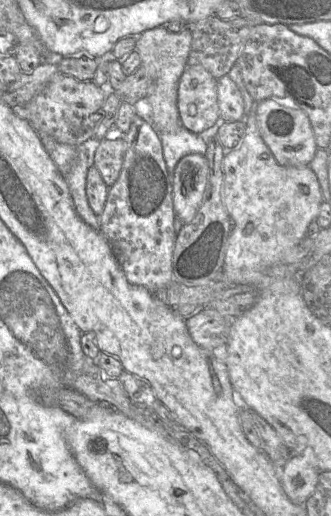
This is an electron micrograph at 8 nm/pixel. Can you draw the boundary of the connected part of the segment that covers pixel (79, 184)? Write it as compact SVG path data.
M93 139L86 140L77 145L77 155L73 161L70 172L64 176L72 196L75 209L81 219L94 229L100 229L99 216L89 205L86 195L86 178L88 172L88 143Z

